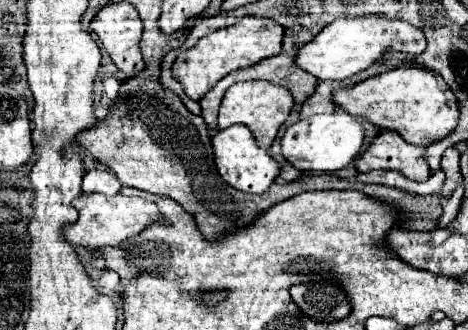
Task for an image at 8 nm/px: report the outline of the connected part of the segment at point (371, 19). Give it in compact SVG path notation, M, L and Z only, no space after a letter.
M362 16L362 18L340 18L338 22L328 24L310 44L302 46L296 54L296 66L304 72L316 76L318 80L344 80L352 74L366 70L374 64L386 50L422 54L426 48L426 40L422 30L408 22L388 20L378 16Z

